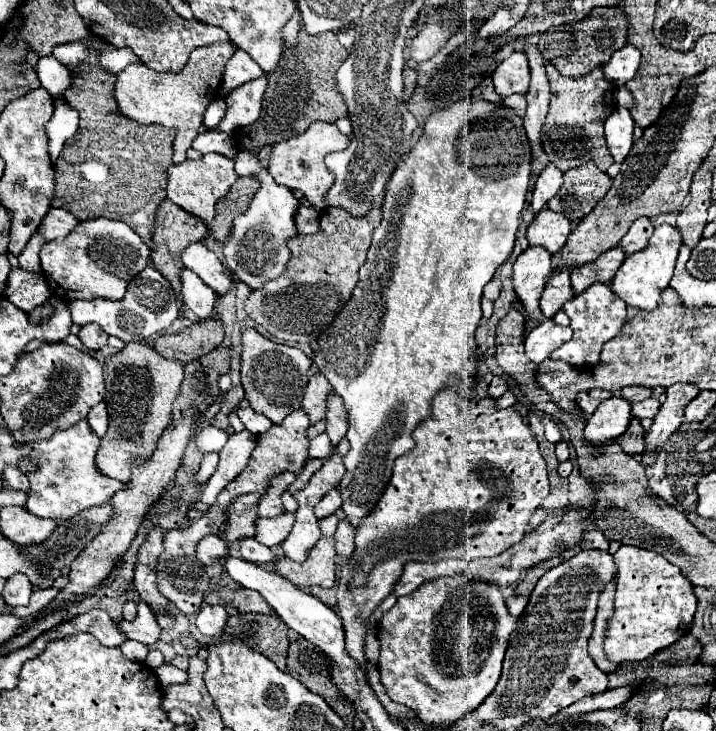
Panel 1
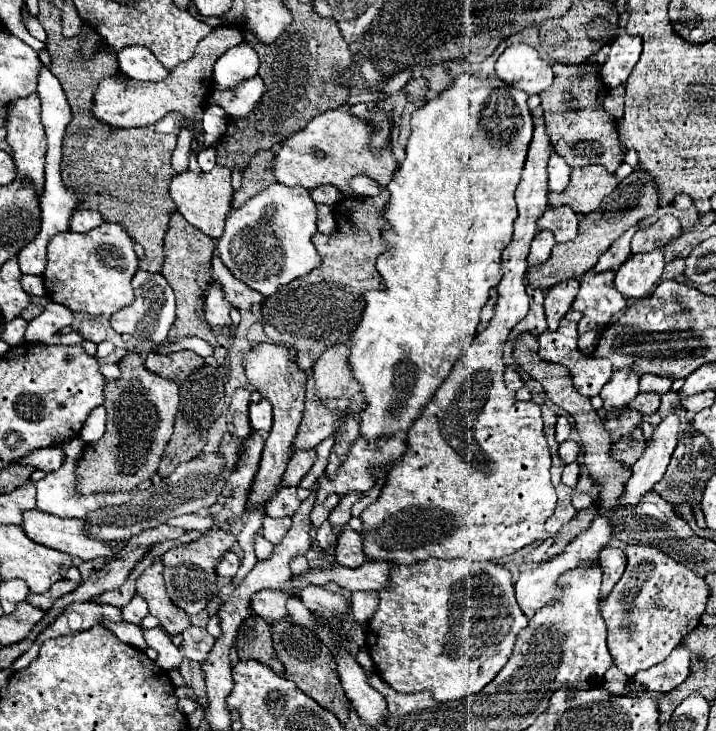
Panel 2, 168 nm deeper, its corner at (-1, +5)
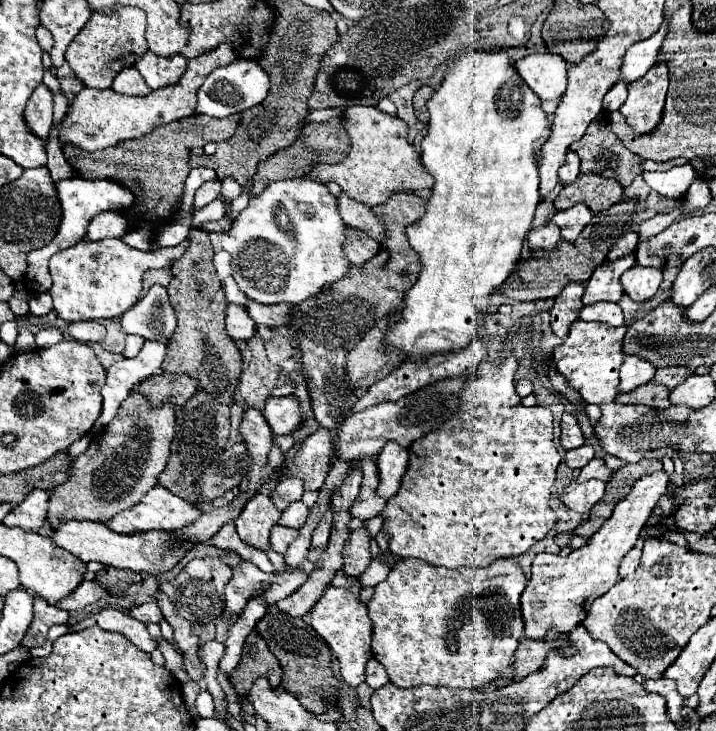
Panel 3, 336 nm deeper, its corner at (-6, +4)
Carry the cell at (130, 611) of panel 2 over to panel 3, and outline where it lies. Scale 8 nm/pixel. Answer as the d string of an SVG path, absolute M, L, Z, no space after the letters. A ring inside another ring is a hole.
M144 603L144 605L136 605L130 611L130 617L142 621L142 623L160 623L162 619L162 611L156 603Z

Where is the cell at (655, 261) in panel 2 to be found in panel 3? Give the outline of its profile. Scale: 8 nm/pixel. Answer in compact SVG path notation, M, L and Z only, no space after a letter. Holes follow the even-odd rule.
M634 265L622 275L622 287L624 293L632 301L648 301L654 297L662 283L662 271L654 267L642 267Z

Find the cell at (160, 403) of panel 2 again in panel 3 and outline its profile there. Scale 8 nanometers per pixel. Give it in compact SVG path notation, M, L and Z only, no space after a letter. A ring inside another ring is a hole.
M132 391L120 405L112 423L104 427L104 431L92 439L86 453L72 463L68 481L50 493L50 527L58 529L62 523L72 519L106 523L116 513L132 509L158 483L156 479L166 467L172 439L174 407L148 407L148 399L138 391Z

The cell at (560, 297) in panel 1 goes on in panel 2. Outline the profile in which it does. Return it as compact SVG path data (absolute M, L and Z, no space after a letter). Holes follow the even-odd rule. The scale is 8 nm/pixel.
M569 278L545 292L545 316L549 330L555 330L559 320L565 316L565 312L571 308L571 302L575 300L575 294L579 290L579 280Z

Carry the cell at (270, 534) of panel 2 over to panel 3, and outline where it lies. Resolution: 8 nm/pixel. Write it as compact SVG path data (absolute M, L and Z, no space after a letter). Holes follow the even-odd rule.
M274 525L272 535L270 535L270 547L276 553L282 553L284 555L284 551L292 543L292 539L296 539L296 535L298 535L296 529L288 529L288 527L282 527L282 525Z

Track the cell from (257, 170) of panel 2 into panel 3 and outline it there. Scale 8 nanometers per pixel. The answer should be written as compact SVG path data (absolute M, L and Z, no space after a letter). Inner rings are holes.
M332 117L330 121L324 121L324 123L308 123L302 127L300 137L292 145L270 155L268 159L264 159L258 165L258 171L252 177L250 193L260 195L264 191L264 187L268 187L268 183L272 183L272 181L304 177L316 163L338 163L348 155L348 151L350 151L350 139L348 139L348 133L344 131L342 117Z

